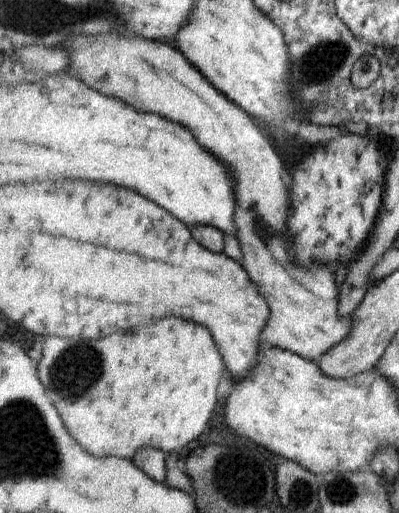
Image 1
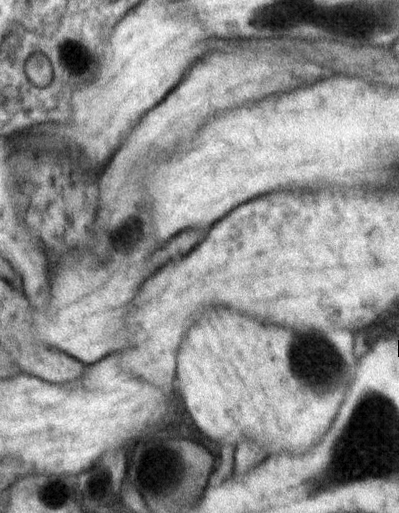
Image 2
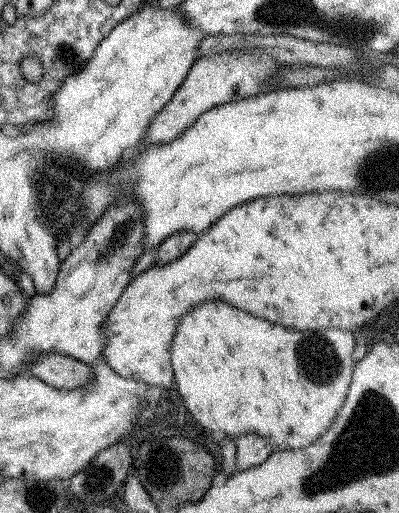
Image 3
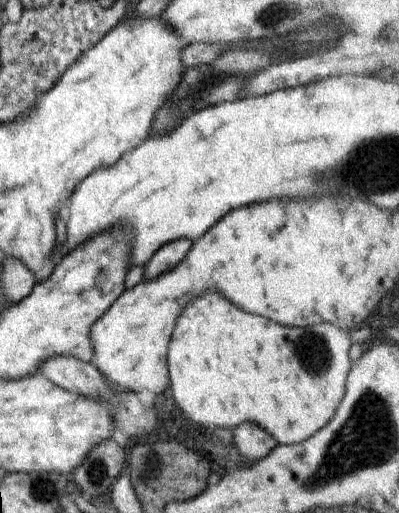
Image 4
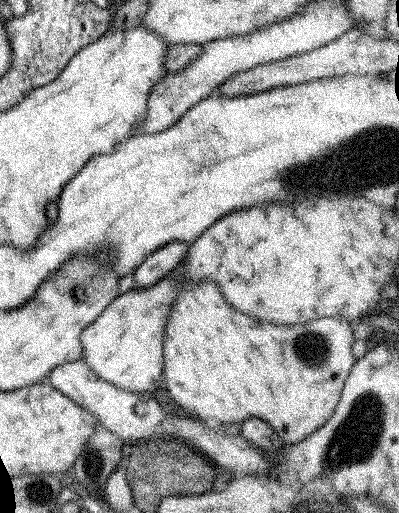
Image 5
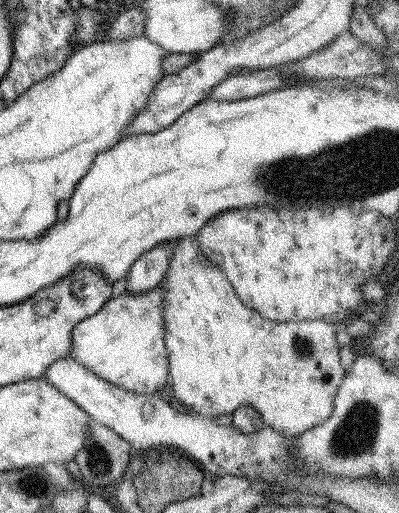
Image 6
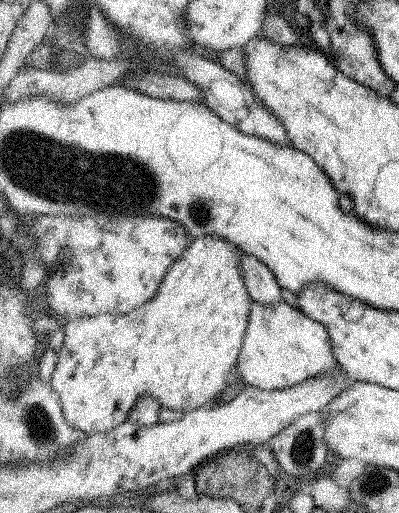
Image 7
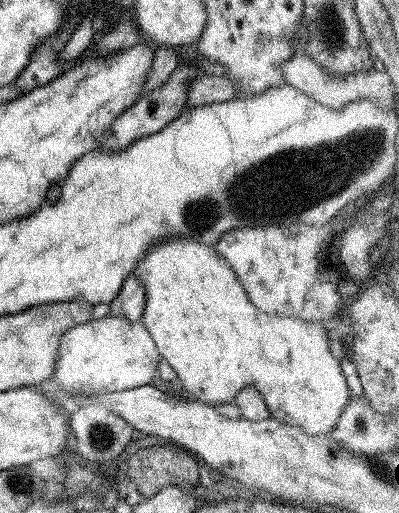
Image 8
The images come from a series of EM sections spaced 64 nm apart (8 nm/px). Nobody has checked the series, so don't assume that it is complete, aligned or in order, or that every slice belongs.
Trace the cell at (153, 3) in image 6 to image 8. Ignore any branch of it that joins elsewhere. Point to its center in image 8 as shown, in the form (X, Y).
(170, 17)

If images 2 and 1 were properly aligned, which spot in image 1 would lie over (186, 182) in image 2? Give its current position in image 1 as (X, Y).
(210, 183)

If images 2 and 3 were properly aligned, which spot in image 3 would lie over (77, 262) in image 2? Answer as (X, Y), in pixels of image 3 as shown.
(83, 258)

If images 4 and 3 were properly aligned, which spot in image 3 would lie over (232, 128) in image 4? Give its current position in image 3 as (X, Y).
(232, 124)

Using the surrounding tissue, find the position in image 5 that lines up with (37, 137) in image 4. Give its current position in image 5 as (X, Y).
(34, 132)

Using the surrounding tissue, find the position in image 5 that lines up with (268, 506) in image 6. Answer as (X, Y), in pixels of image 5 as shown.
(282, 512)

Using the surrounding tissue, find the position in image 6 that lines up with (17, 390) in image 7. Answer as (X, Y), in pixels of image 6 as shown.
(378, 390)

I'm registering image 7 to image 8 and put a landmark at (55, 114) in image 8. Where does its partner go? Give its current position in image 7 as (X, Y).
(346, 113)

